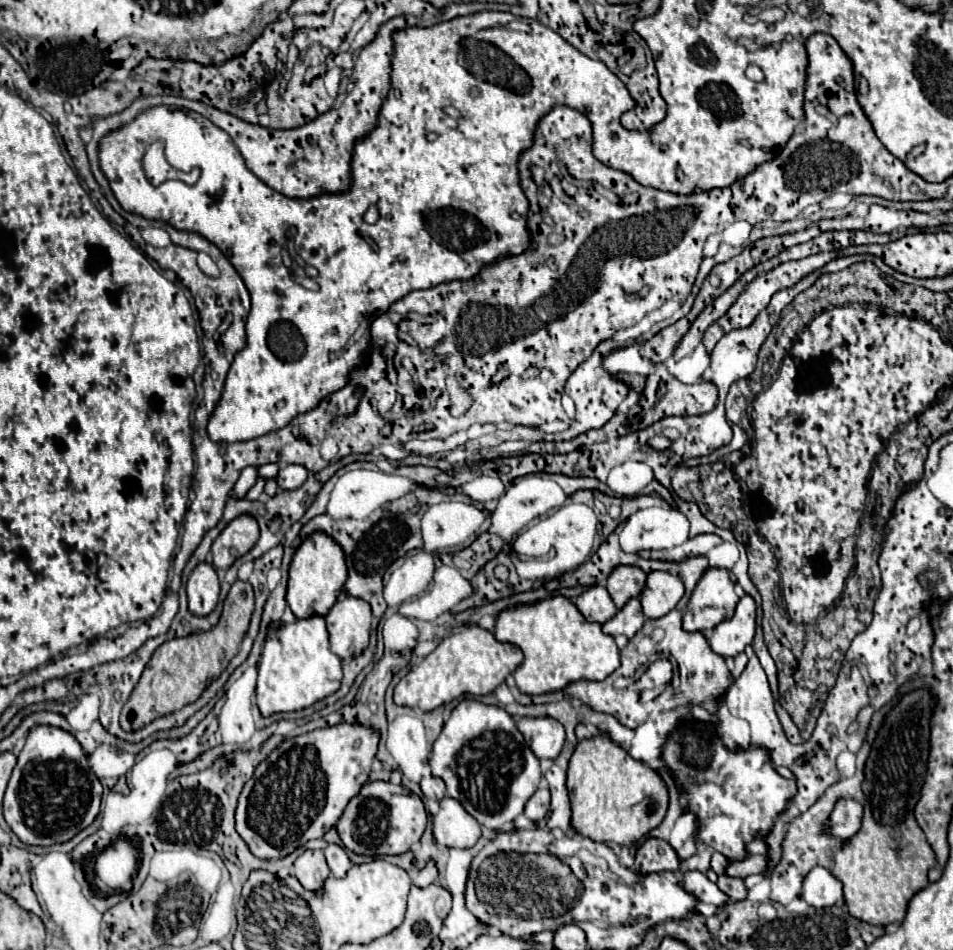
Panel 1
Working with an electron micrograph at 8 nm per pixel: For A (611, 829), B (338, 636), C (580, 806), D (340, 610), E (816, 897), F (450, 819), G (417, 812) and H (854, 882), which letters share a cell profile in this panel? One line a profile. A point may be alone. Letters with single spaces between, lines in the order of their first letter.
A C
B D
E
F
G
H

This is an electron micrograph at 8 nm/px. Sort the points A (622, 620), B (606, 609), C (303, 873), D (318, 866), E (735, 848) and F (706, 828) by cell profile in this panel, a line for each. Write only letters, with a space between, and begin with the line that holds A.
A
B
C D
E F

